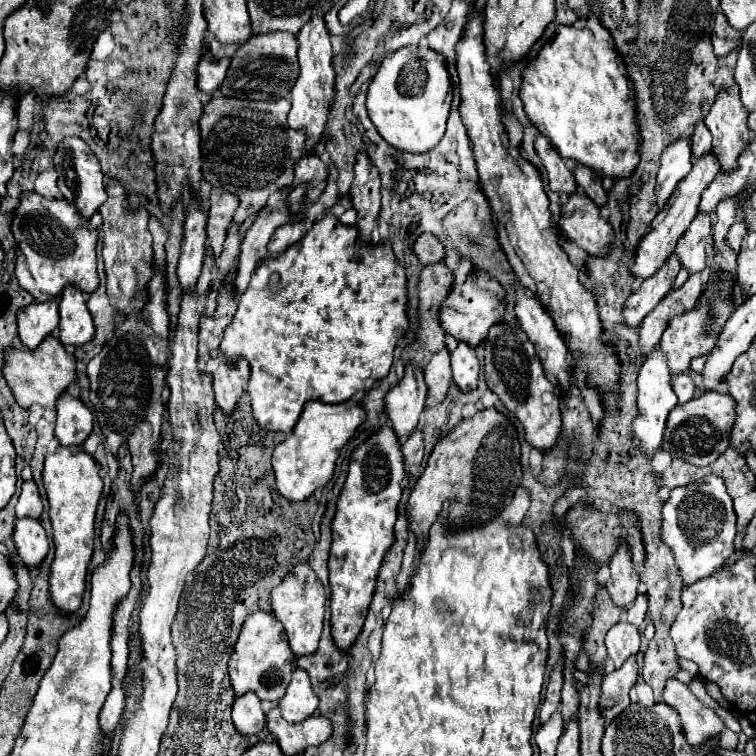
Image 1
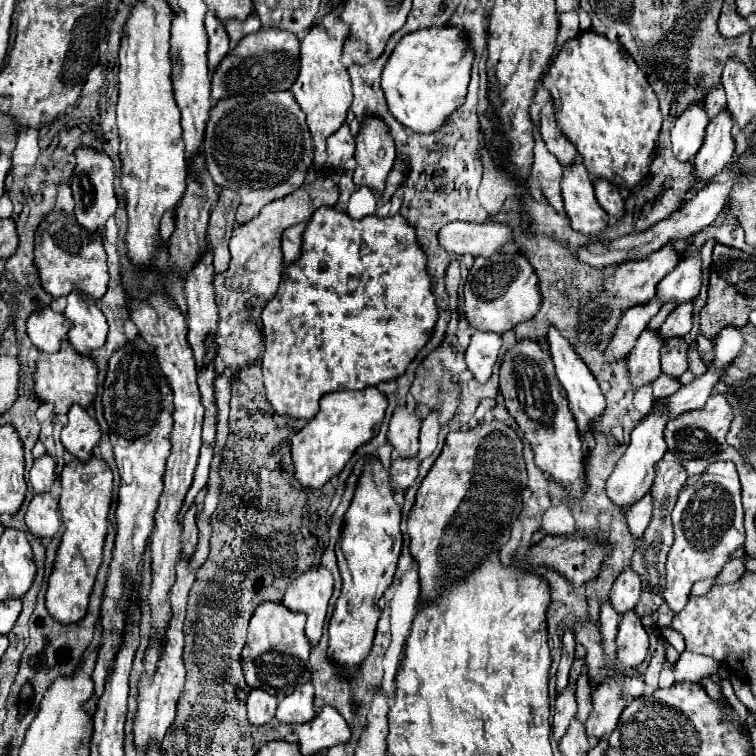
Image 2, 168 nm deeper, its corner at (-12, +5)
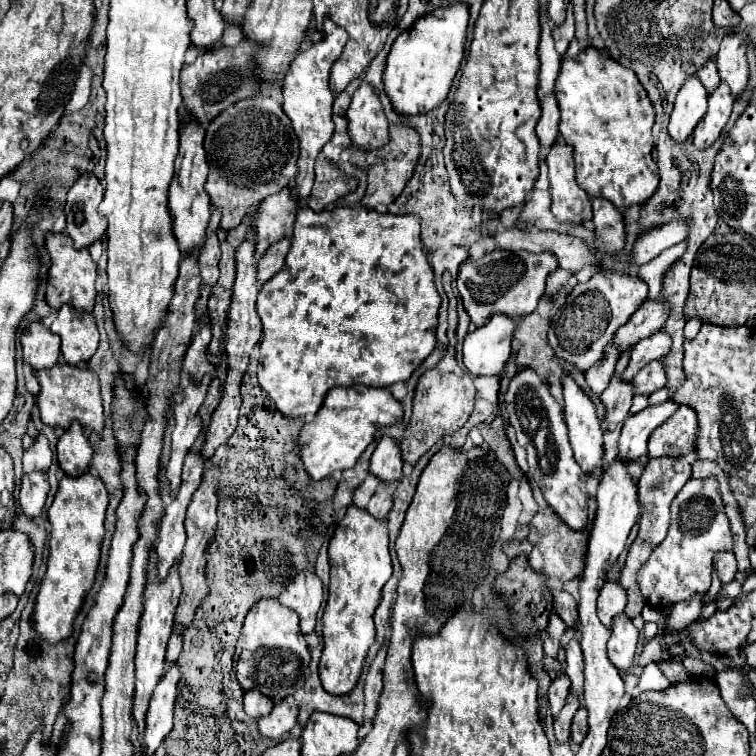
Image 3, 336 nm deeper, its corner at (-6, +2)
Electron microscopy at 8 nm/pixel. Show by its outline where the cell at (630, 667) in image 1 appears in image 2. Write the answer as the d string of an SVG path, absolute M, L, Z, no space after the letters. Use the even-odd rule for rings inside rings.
M610 678L604 684L598 684L598 688L592 692L594 710L590 718L586 720L586 734L588 736L610 736L616 728L622 710L632 702L622 694L620 680Z

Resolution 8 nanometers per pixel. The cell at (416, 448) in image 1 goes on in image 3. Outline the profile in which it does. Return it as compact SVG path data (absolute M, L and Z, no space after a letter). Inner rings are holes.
M378 485L376 493L372 495L372 499L366 507L366 511L376 519L386 519L390 509L392 509L392 491L386 491L386 487Z

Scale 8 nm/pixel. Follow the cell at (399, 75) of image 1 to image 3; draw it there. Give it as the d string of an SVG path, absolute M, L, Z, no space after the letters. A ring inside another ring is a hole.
M454 3L438 7L436 11L420 17L410 29L402 31L394 41L386 69L384 91L390 97L394 109L402 115L418 115L438 107L454 81L464 57L464 41L468 29L468 5Z

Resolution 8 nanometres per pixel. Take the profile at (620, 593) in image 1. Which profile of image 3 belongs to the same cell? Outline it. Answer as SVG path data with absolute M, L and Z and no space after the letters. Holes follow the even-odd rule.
M606 581L598 595L598 617L610 629L612 619L622 613L626 607L626 591L622 591L620 583Z

